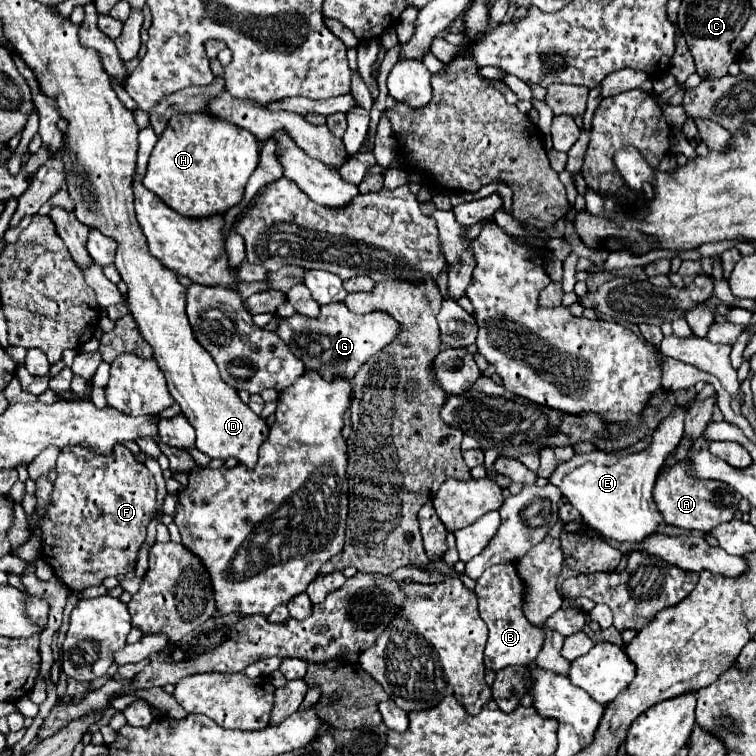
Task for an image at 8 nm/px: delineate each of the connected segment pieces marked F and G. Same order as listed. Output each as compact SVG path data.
M117 444L115 454L99 456L83 446L67 446L57 458L57 480L53 484L51 504L47 506L45 518L41 520L45 560L69 590L99 586L107 576L125 576L135 570L137 552L145 542L145 530L155 516L155 508L155 480L147 466L139 462L129 448Z
M343 302L321 306L321 314L317 318L307 318L295 314L291 318L283 318L277 334L281 340L299 356L307 370L317 370L325 380L333 380L333 376L345 376L345 380L353 380L361 364L383 352L389 346L397 332L401 332L401 324L397 324L387 312L371 312L371 314L353 314Z

